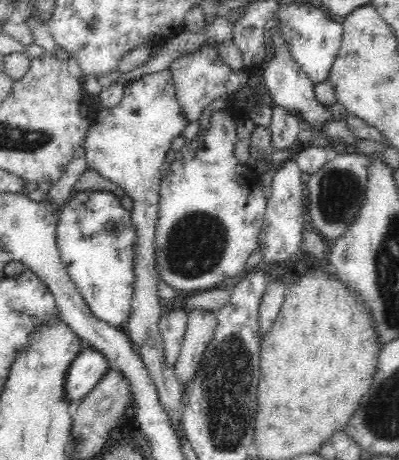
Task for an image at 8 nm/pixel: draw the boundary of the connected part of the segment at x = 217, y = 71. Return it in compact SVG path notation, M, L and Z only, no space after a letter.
M201 45L201 48L177 58L170 64L168 70L173 75L173 82L176 89L176 98L183 109L183 115L193 122L201 118L203 110L213 101L222 96L237 94L243 87L247 87L250 72L248 69L233 72L224 64L221 58L222 53L215 47Z

